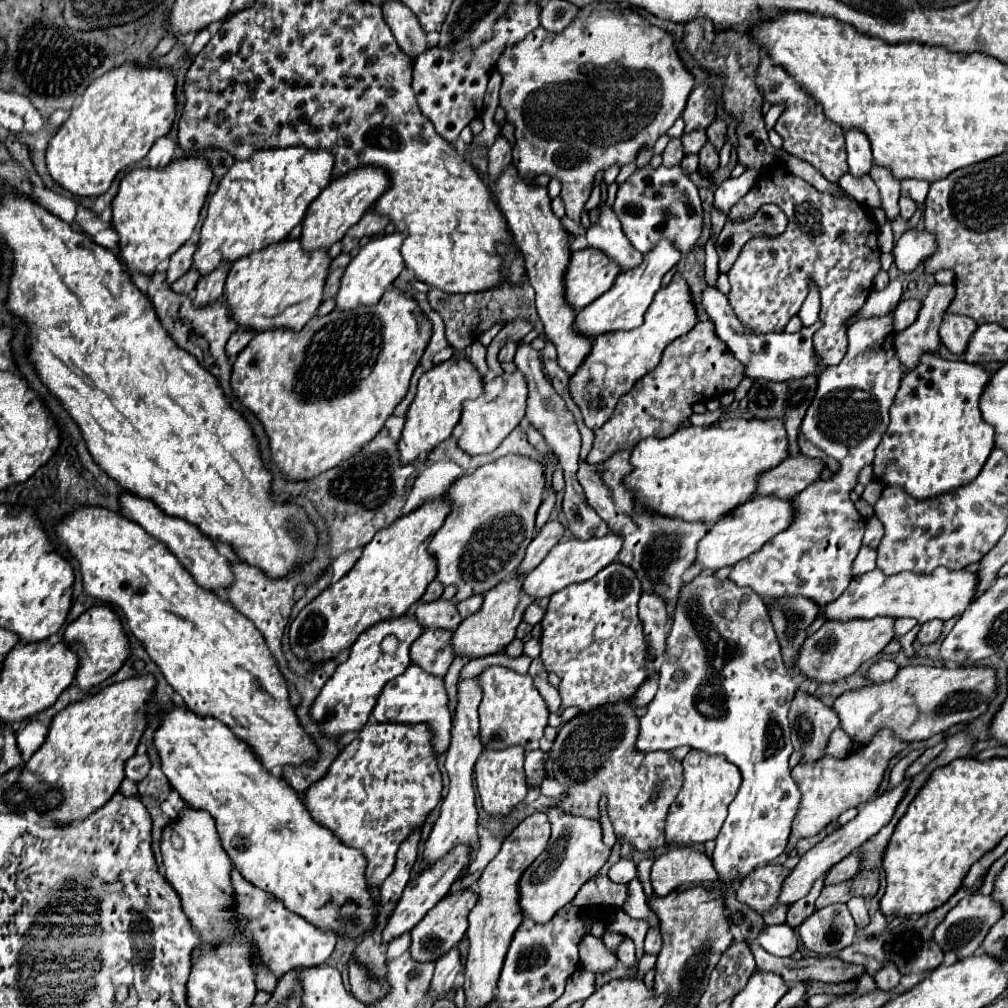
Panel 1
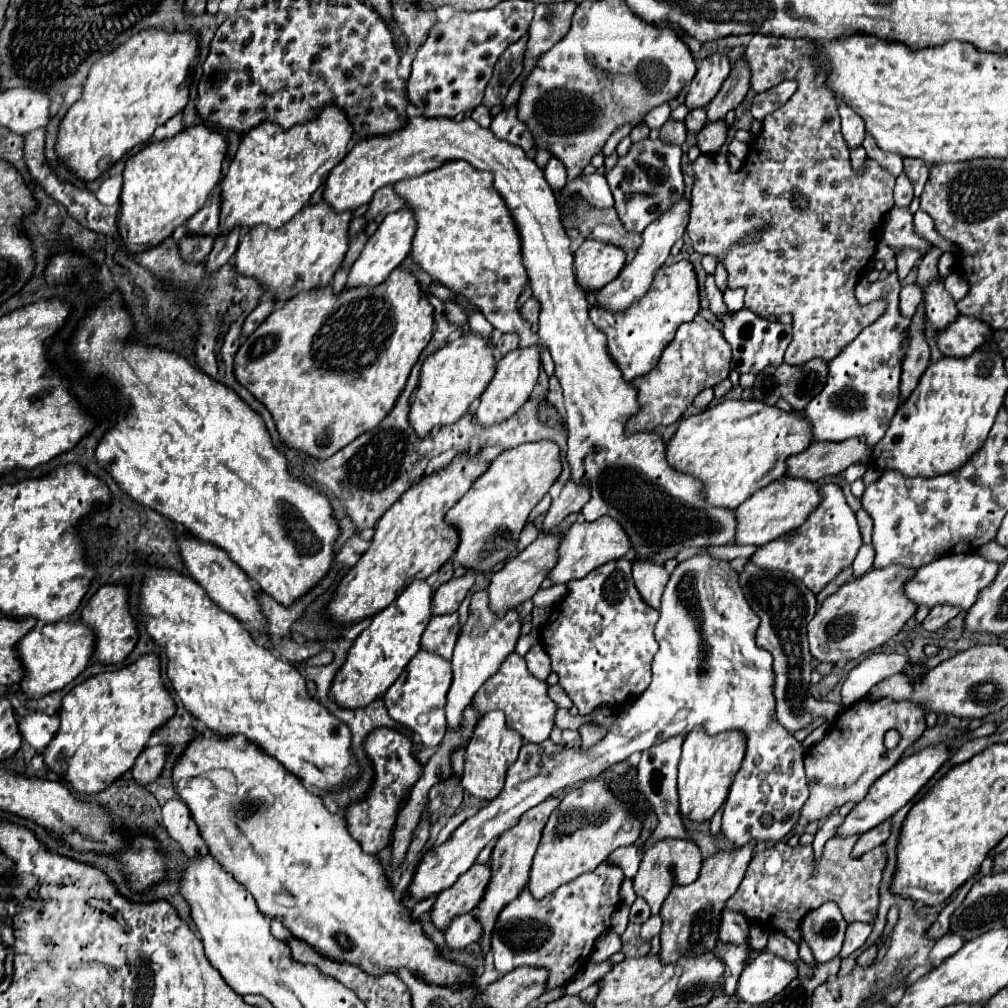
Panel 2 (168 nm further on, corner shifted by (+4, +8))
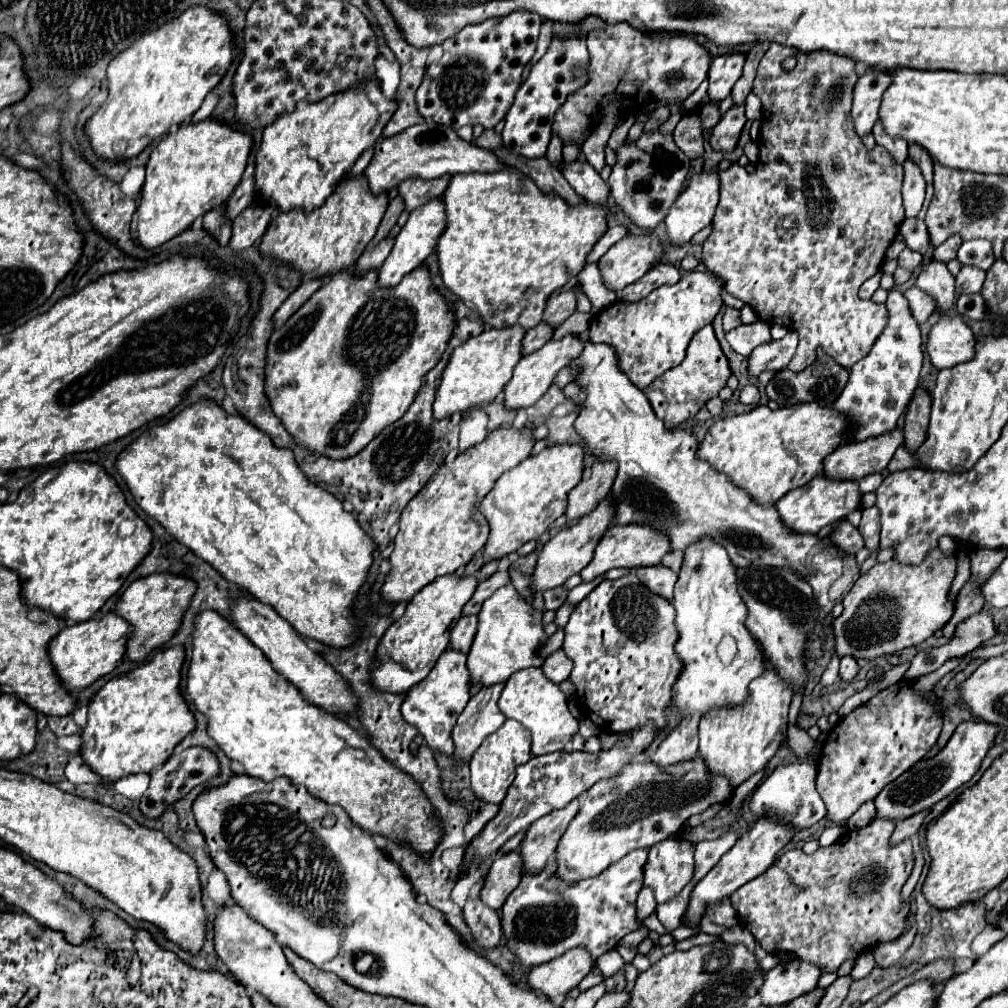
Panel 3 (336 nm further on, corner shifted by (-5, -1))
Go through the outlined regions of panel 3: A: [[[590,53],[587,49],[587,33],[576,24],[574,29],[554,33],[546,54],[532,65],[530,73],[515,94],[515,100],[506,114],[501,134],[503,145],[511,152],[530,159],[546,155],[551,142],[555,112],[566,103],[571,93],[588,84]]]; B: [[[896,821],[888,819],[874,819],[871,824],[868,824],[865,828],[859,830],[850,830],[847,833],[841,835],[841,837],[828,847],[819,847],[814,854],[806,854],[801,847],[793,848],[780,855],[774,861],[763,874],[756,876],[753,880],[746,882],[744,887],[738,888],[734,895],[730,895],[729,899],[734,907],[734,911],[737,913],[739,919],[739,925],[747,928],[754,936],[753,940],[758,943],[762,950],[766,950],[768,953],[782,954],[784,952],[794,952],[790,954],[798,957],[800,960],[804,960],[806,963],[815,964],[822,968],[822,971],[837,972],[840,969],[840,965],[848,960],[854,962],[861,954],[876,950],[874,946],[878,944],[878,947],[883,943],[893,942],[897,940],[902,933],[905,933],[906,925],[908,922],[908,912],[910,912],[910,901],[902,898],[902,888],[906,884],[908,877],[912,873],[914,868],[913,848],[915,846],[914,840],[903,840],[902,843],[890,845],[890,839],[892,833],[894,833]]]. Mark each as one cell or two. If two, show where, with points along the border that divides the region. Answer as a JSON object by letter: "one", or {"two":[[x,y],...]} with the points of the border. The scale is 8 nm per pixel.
{"A":"one","B":"one"}

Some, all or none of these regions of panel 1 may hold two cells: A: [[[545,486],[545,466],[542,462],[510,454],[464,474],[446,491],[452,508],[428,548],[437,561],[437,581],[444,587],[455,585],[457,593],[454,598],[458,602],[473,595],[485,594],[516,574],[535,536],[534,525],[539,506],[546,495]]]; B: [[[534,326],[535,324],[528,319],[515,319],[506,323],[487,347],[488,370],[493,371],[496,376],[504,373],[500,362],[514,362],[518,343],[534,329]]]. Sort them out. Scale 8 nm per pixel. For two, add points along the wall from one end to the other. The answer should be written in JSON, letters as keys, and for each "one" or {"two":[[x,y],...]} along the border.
{"A":"one","B":{"two":[[518,342],[509,340],[498,351],[497,358],[500,361]]}}

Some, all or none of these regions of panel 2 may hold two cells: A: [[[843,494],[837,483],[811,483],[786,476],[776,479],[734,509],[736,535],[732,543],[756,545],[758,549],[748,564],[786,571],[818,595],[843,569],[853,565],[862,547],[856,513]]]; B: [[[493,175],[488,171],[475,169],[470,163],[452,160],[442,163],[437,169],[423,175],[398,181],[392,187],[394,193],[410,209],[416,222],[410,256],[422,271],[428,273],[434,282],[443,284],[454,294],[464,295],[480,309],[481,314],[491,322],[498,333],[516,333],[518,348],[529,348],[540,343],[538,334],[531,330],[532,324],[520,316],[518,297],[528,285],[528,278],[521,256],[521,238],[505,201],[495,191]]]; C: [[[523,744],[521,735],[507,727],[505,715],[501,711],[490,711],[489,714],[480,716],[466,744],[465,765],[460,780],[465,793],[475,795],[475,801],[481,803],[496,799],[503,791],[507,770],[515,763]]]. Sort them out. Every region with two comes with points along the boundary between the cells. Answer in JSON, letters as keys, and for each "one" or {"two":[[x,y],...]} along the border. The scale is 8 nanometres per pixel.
{"A":{"two":[[819,483],[820,500],[806,519],[796,528],[778,535],[758,548]]},"B":"one","C":"one"}

